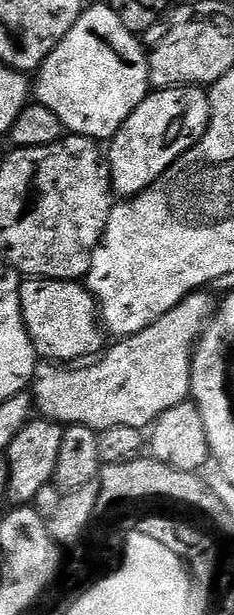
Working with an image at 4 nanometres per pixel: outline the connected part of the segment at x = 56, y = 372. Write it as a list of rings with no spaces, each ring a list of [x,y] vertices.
[[[191,293],[145,330],[110,345],[98,362],[64,366],[40,359],[30,387],[38,415],[64,426],[89,426],[98,433],[113,426],[150,429],[165,410],[173,410],[191,396],[193,349],[217,307],[216,297],[209,293]]]

